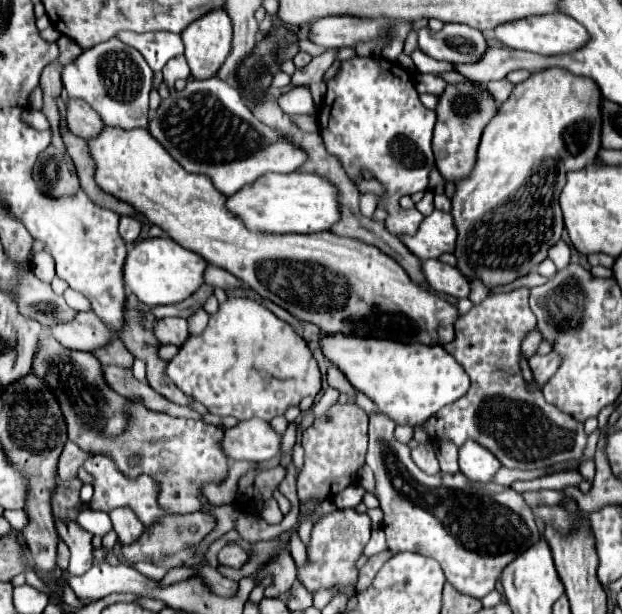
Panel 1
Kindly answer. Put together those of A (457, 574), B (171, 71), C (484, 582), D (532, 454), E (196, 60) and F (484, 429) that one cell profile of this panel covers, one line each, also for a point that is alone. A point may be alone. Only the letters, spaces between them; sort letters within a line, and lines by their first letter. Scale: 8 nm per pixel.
A C
B
D F
E

